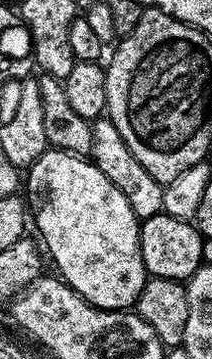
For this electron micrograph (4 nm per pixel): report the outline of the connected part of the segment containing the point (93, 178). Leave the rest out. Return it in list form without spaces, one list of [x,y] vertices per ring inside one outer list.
[[[48,148],[25,171],[24,198],[32,215],[33,229],[34,226],[38,229],[37,237],[49,261],[50,258],[54,261],[59,270],[55,271],[62,281],[101,310],[130,310],[137,303],[148,277],[140,256],[140,219],[132,212],[128,200],[124,200],[120,188],[116,188],[116,184],[112,184],[89,157]]]

